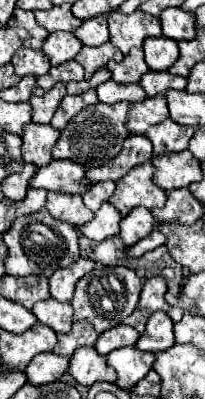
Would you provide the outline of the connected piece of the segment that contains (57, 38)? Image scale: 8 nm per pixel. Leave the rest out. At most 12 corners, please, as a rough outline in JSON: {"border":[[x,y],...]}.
{"border":[[71,32],[47,36],[51,66],[73,60],[83,44]]}

